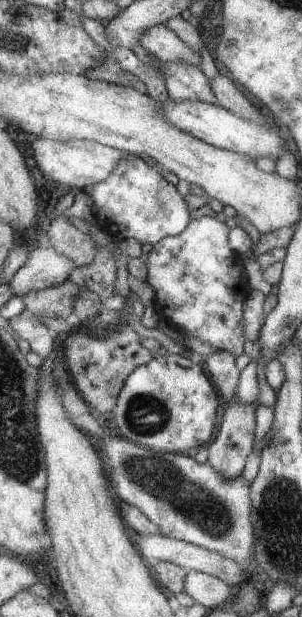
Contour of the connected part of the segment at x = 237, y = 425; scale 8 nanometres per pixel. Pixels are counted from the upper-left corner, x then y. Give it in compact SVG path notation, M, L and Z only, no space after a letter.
M237 396L225 404L217 435L208 448L207 463L226 480L232 480L232 477L241 474L245 459L252 451L251 445L255 435L254 413L257 404L257 402L244 404Z

